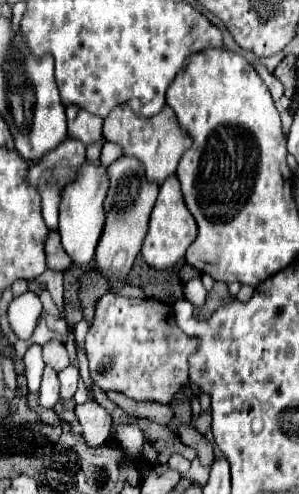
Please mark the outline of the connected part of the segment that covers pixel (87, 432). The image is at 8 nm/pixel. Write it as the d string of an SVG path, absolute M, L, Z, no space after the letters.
M87 399L83 405L75 407L75 415L83 427L83 437L87 445L99 447L111 435L111 413L105 411L93 399Z

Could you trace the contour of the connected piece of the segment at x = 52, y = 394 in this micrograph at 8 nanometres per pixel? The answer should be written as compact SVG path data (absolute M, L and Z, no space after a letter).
M45 367L41 389L39 389L39 403L45 409L51 409L57 401L59 401L59 379L57 379L57 371L53 367Z

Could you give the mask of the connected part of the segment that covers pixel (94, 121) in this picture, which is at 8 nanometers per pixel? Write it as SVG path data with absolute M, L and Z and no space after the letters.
M73 105L67 107L67 129L71 137L81 139L85 145L89 145L101 137L101 127L103 127L101 117L91 115L85 109Z

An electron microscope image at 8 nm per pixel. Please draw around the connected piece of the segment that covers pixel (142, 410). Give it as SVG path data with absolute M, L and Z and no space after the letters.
M107 393L107 397L119 405L125 413L133 415L133 417L145 417L149 421L155 421L159 425L167 425L173 417L173 411L169 405L163 405L163 403L151 403L151 401L133 401L133 399L127 399L125 395L119 395L119 393Z

